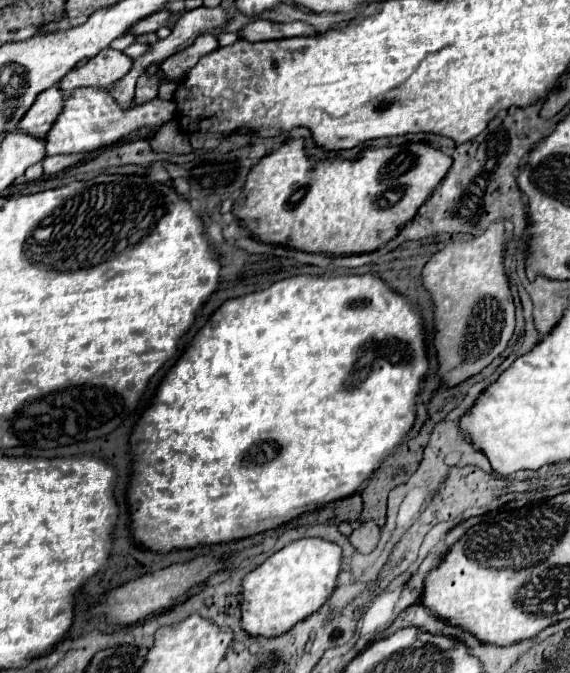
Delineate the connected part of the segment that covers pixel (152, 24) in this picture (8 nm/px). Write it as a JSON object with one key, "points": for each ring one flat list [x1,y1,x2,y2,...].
{"points":[[161,9,161,11,155,11,155,13,143,17,139,23,135,23,135,25,129,29,129,33,133,33,133,35,143,35,143,33,149,33,149,31,157,31,159,27,167,25,167,21,169,21,169,11]]}

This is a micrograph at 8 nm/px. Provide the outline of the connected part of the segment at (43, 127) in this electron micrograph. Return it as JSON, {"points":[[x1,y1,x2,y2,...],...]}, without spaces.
{"points":[[57,85,49,87,35,99,31,109,23,115,23,119,17,125,17,131,41,139,51,129,61,109,63,109,63,91,59,91]]}

